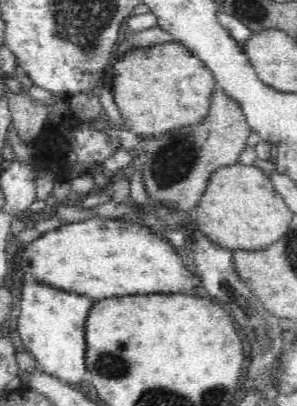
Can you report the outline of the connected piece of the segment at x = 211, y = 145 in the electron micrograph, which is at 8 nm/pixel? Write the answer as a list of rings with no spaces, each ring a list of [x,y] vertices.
[[[216,86],[207,117],[202,122],[142,137],[145,153],[142,170],[147,193],[157,201],[177,207],[184,215],[191,215],[213,173],[218,168],[238,164],[250,131],[252,128],[247,123],[242,106]]]

